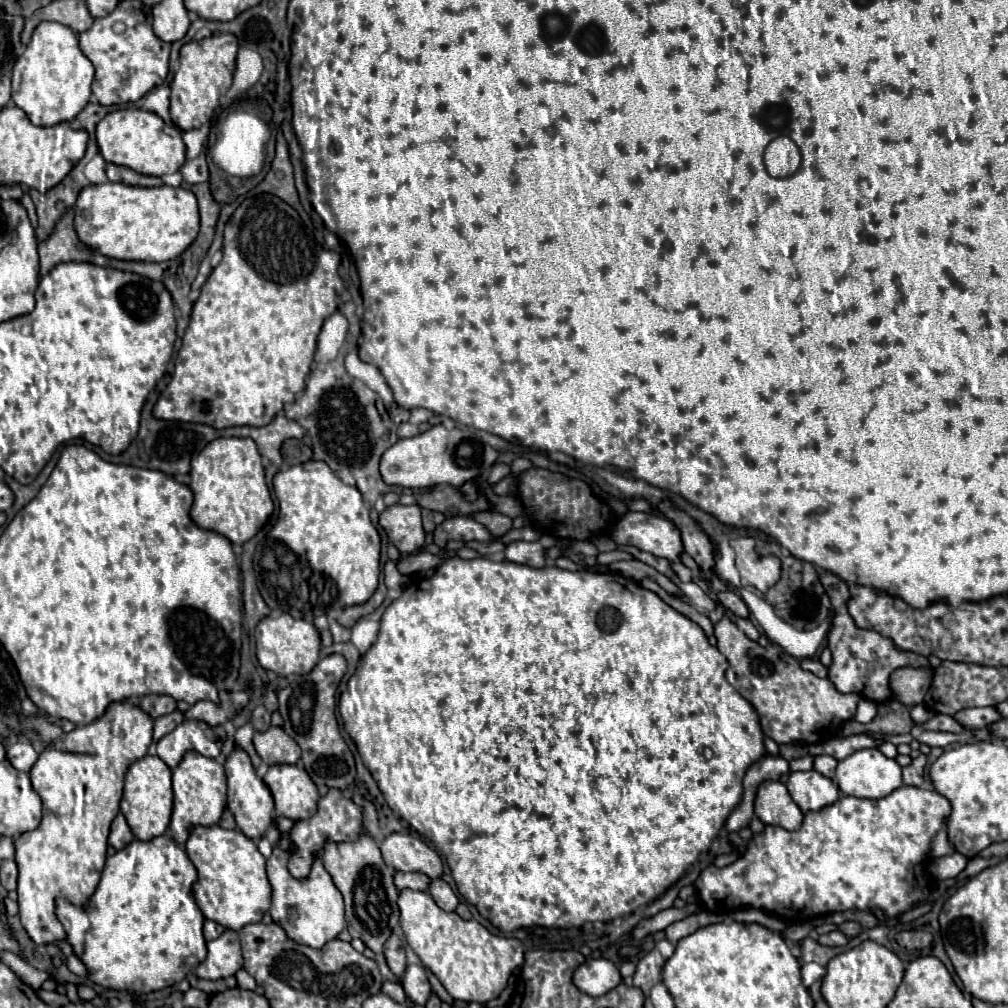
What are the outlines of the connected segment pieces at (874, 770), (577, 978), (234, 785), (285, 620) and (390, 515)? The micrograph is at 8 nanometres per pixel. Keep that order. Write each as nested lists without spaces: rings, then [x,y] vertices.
[[[877,748],[859,750],[841,760],[835,772],[835,782],[845,796],[883,798],[903,786],[901,766],[883,756]]]
[[[605,958],[587,960],[573,974],[573,984],[589,996],[603,996],[605,992],[613,990],[619,982],[621,974],[617,966]]]
[[[235,748],[225,762],[225,772],[227,772],[227,808],[233,812],[237,828],[251,840],[259,840],[265,836],[267,828],[273,824],[273,798],[269,788],[265,788],[265,782],[257,778],[255,768],[247,756],[247,752]]]
[[[281,614],[279,618],[271,618],[271,616],[263,618],[255,628],[255,640],[257,640],[259,664],[265,670],[273,670],[279,676],[305,674],[319,660],[319,650],[321,650],[319,630],[311,622],[303,618],[297,620],[291,614]]]
[[[395,504],[385,508],[379,516],[379,524],[401,554],[417,552],[425,542],[425,532],[421,526],[421,508],[417,504]]]

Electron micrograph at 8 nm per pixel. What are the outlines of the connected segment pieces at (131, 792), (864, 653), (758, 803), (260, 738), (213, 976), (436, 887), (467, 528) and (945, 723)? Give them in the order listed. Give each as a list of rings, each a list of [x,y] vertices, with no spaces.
[[[143,756],[141,760],[135,760],[125,776],[125,792],[121,800],[121,812],[133,830],[135,838],[139,840],[151,840],[155,836],[161,836],[171,818],[173,808],[173,790],[171,790],[171,768],[159,758],[159,756]]]
[[[817,568],[817,574],[819,574],[819,582],[823,584],[829,600],[831,600],[831,606],[835,610],[835,616],[833,616],[833,626],[829,630],[829,636],[827,636],[827,646],[833,654],[833,664],[829,666],[829,680],[835,684],[835,688],[843,694],[849,694],[849,692],[855,692],[859,694],[861,698],[869,700],[869,702],[885,702],[889,698],[893,698],[893,692],[891,692],[891,686],[889,686],[889,676],[893,670],[897,668],[903,668],[903,666],[927,666],[927,658],[925,656],[919,656],[915,652],[903,652],[899,650],[893,640],[873,632],[873,630],[863,630],[863,628],[857,628],[853,618],[849,616],[847,612],[847,600],[849,600],[849,588],[847,584],[827,572],[827,570],[821,570]]]
[[[781,782],[761,784],[755,800],[755,816],[763,824],[781,826],[785,830],[797,830],[803,822],[803,812]]]
[[[269,728],[267,732],[257,732],[253,738],[255,750],[261,760],[269,766],[273,764],[295,764],[301,756],[299,744],[283,732],[283,728]]]
[[[225,930],[217,940],[207,942],[207,958],[195,968],[195,974],[205,980],[219,980],[233,976],[243,966],[239,934]]]
[[[437,878],[437,880],[431,882],[429,894],[431,894],[433,900],[437,902],[437,906],[443,908],[445,912],[453,912],[453,910],[457,908],[457,904],[459,904],[459,900],[457,900],[457,896],[453,894],[451,886],[449,886],[445,880],[441,880],[441,878]]]
[[[467,516],[447,518],[443,524],[439,524],[435,528],[433,534],[435,534],[435,544],[439,548],[443,548],[445,542],[449,542],[449,540],[463,540],[463,542],[469,542],[469,540],[489,542],[489,540],[493,540],[491,532],[483,524],[479,524]]]
[[[939,714],[931,720],[927,720],[925,724],[915,724],[919,726],[921,730],[937,730],[937,732],[953,732],[953,734],[963,734],[963,726],[953,718],[953,716],[947,716],[947,714]]]

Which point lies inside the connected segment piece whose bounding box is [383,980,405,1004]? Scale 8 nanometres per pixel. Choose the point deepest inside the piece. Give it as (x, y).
(390, 989)

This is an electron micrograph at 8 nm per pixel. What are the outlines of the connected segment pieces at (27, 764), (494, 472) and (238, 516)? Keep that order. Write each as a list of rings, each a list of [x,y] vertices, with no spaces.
[[[15,742],[7,746],[7,760],[13,764],[13,768],[21,772],[29,772],[29,768],[37,762],[39,754],[29,742]]]
[[[495,464],[493,468],[491,468],[491,472],[489,472],[489,476],[487,476],[487,482],[489,482],[489,486],[493,486],[493,484],[497,484],[501,478],[505,478],[509,474],[509,466],[507,464]]]
[[[217,438],[209,442],[191,460],[191,484],[195,494],[191,518],[197,526],[229,538],[233,544],[245,544],[253,538],[273,514],[273,500],[265,484],[261,454],[251,438]]]

